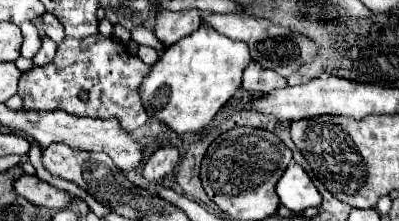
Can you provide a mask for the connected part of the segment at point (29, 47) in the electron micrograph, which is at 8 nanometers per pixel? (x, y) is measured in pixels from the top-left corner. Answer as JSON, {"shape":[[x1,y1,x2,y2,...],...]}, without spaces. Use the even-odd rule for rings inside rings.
{"shape":[[25,21,21,25,21,31,23,31,23,37,25,37,25,41,21,45,21,53,27,53,27,59,33,59,39,45,41,45,41,37,39,37,39,33,37,33,37,29,35,29,35,25,31,21,29,23]]}

